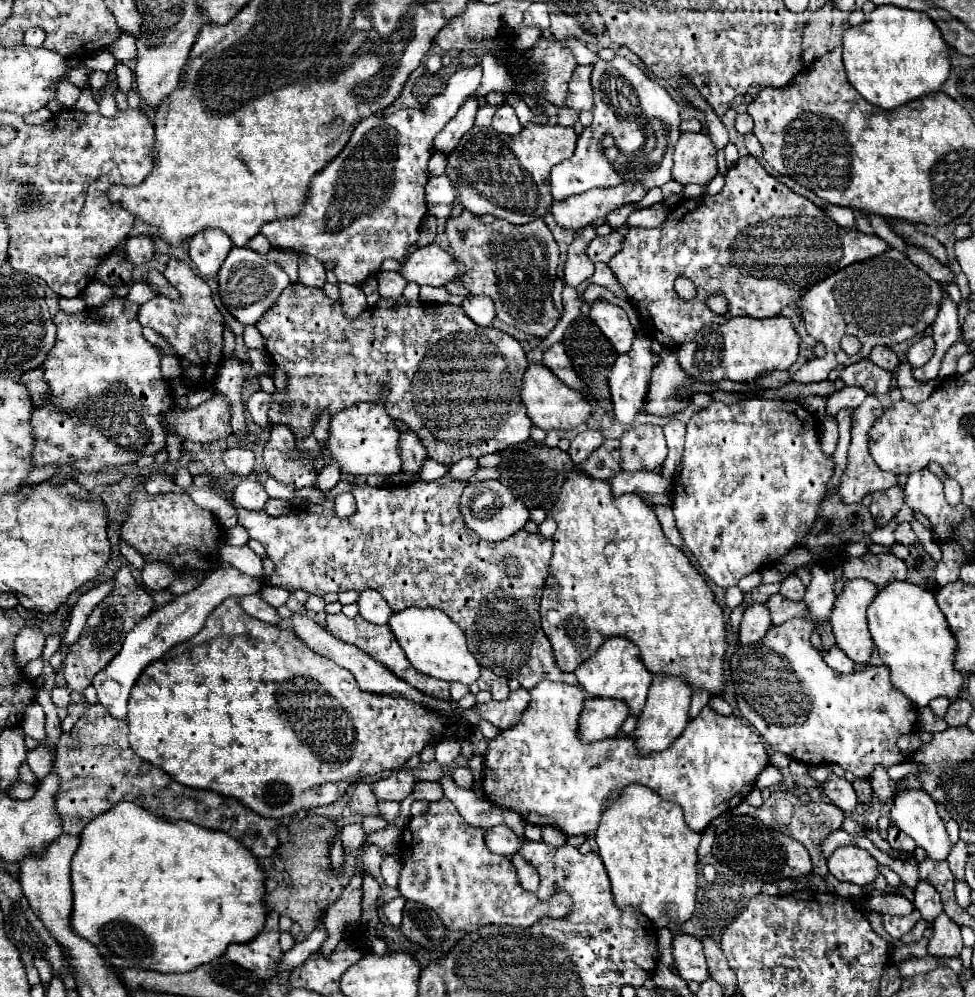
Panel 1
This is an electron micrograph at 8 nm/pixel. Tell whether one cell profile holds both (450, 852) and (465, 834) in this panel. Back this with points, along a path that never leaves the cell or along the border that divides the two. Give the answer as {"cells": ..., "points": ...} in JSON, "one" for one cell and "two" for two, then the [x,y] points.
{"cells":"one","points":[[457,844]]}

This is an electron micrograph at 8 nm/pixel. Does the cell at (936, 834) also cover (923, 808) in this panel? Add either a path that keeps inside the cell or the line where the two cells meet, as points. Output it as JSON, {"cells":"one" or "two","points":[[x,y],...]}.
{"cells":"one","points":[[935,845],[924,840]]}

